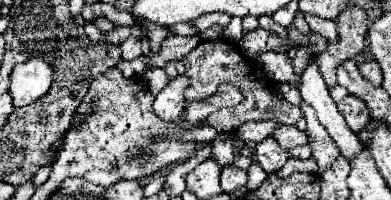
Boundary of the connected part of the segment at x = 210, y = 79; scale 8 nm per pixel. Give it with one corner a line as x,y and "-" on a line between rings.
228,39
202,41
202,45
198,45
198,49
192,49
186,57
182,57
182,63
186,67
186,77
190,79
190,85
186,89
186,101
188,103
210,97
218,89
220,83
232,83
244,93
244,101
238,107
214,111
204,119
206,125
210,123
214,129
218,129
222,133
236,133
236,129
248,121
270,119
270,121
276,121
282,125
296,125
296,121
302,119
300,107
284,101
280,95
276,95
272,91
274,87
268,81
268,77
262,73
262,69
258,69
258,63
248,61
248,57
244,57
238,51
238,47
234,43
230,43

